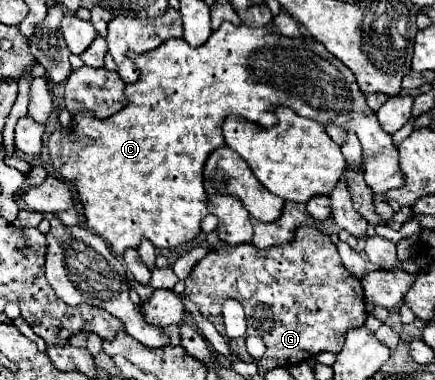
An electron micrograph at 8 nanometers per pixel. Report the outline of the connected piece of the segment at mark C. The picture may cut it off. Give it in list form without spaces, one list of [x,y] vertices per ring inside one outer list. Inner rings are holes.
[[[223,23],[201,47],[191,47],[185,39],[169,39],[149,53],[133,53],[129,59],[133,59],[141,71],[139,81],[125,89],[129,103],[109,119],[97,119],[95,115],[81,111],[81,115],[73,115],[69,127],[55,129],[47,141],[53,169],[59,177],[71,177],[67,183],[75,189],[79,203],[83,205],[87,227],[101,235],[115,255],[123,255],[129,247],[137,249],[143,239],[149,239],[157,249],[167,249],[187,243],[201,233],[201,221],[209,215],[207,193],[203,193],[201,187],[203,165],[207,155],[225,143],[221,125],[229,115],[237,115],[261,127],[271,127],[275,121],[275,107],[285,105],[317,123],[339,123],[341,127],[355,131],[363,145],[365,183],[373,193],[387,193],[404,183],[397,165],[399,157],[393,135],[381,129],[375,111],[367,107],[365,95],[353,73],[313,37],[289,39],[269,33],[265,27],[251,29]]]

